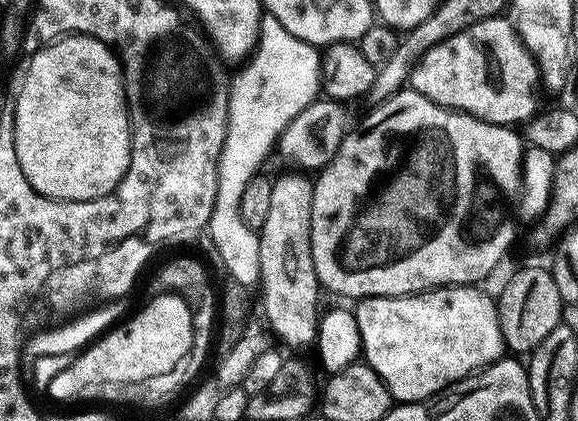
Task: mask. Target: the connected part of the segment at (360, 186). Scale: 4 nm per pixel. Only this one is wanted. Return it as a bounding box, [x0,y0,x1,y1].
[312,87,522,299]

